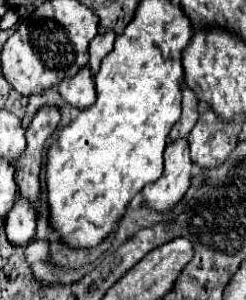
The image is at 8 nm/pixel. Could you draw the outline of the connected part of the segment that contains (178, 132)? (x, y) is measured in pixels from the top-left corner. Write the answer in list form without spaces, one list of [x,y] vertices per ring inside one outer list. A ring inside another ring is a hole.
[[[184,88],[182,92],[182,118],[176,122],[176,126],[170,132],[170,140],[178,140],[178,138],[186,138],[190,134],[190,130],[196,126],[198,122],[198,98],[194,96],[194,92],[190,88]]]

